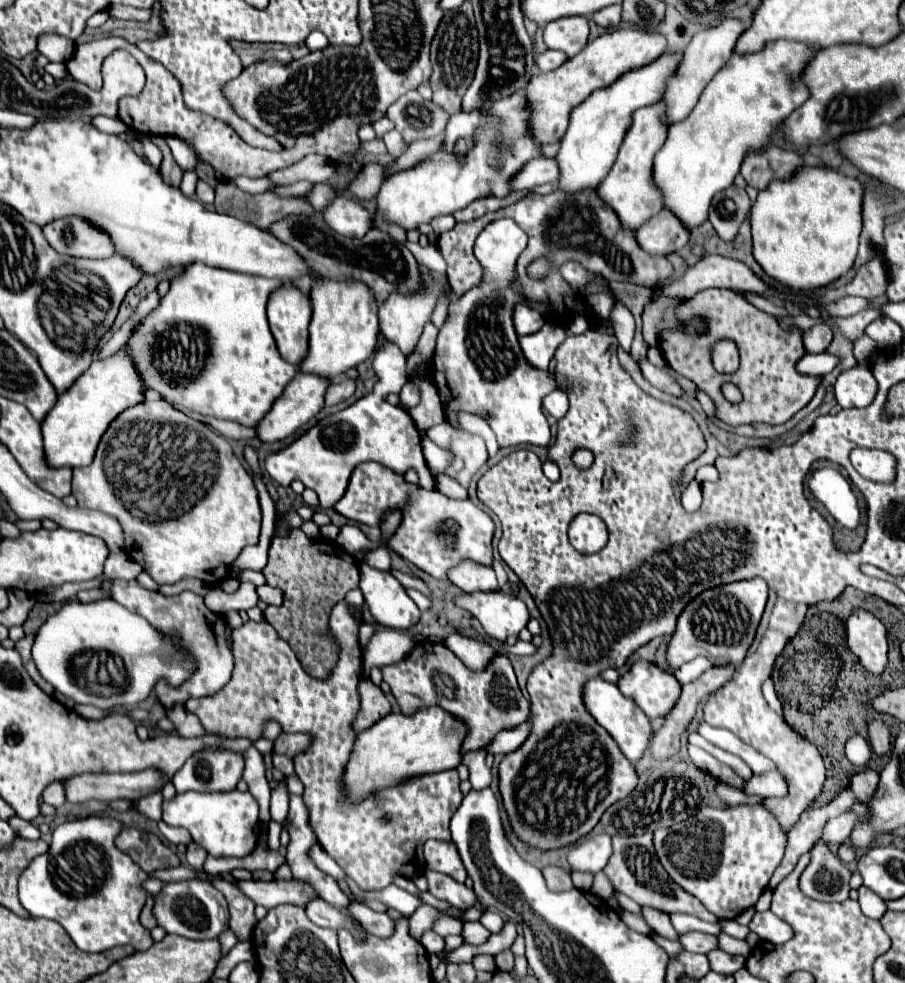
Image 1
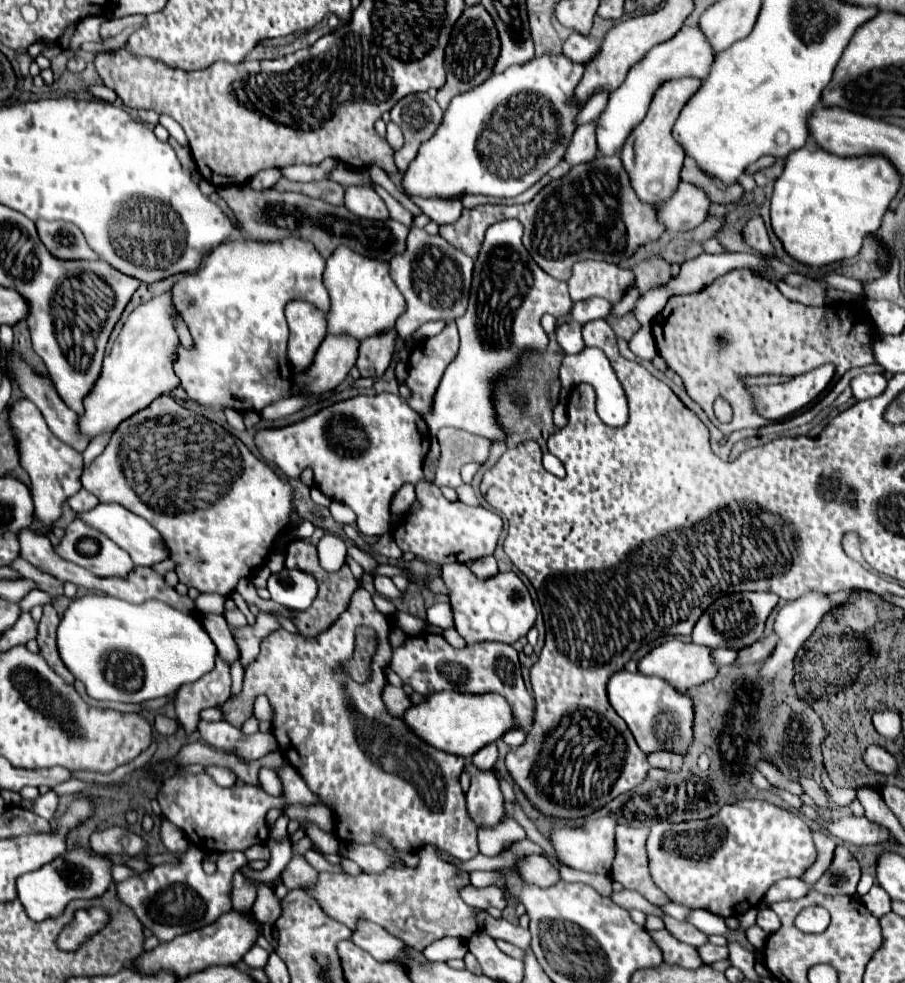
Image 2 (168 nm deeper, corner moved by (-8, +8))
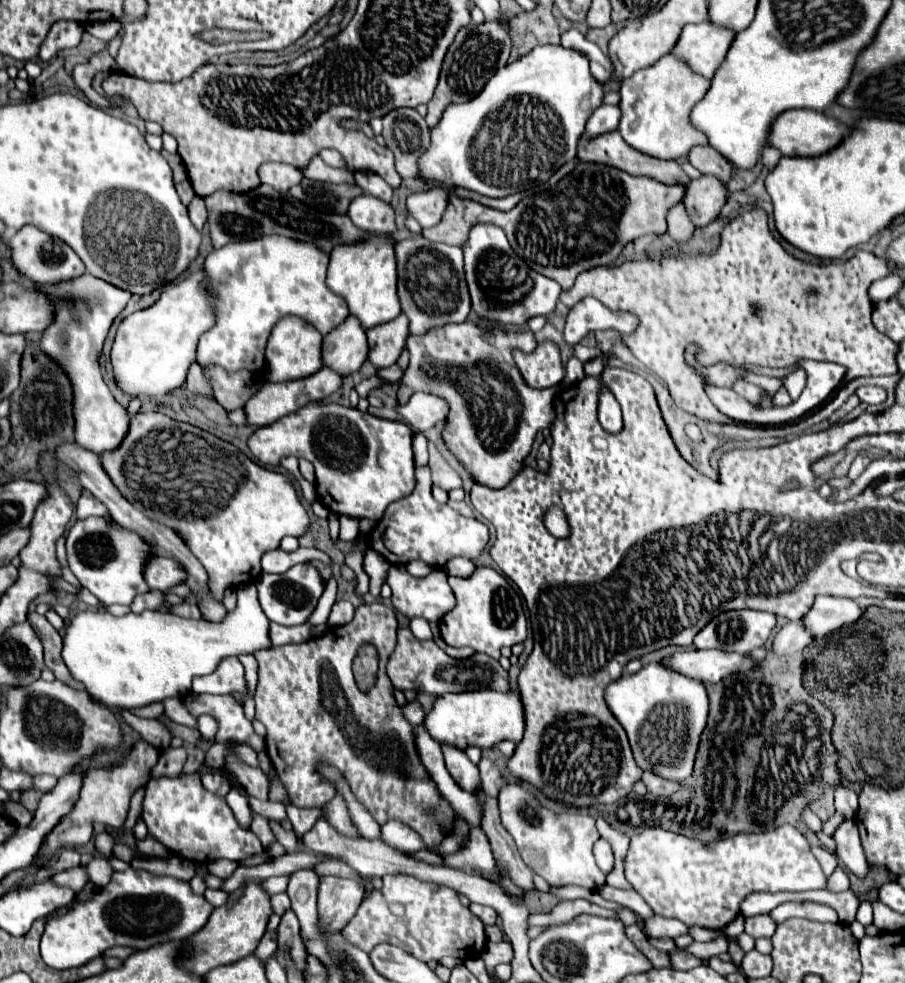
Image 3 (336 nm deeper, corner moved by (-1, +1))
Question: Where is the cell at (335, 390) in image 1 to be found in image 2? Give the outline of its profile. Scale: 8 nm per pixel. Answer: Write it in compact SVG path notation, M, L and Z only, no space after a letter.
M395 327L389 329L389 333L381 333L381 337L367 337L365 341L361 341L357 359L357 369L361 371L361 377L377 379L385 373L393 357L395 341L397 341Z

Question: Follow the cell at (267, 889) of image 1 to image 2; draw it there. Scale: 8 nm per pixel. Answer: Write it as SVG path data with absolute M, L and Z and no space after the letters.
M435 847L421 849L421 861L415 869L405 865L391 865L383 873L359 873L357 877L347 873L319 873L319 881L307 893L329 913L329 917L345 923L351 931L359 921L371 921L401 937L409 947L423 951L437 939L461 937L469 939L477 929L479 909L469 907L459 891L469 885L469 873L459 871L451 863L437 857Z

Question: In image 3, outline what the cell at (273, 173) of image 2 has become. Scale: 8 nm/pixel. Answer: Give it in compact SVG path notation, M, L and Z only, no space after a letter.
M268 162L268 164L260 166L258 176L260 176L262 184L270 184L280 192L288 192L288 188L302 182L304 172L300 168L296 168L296 166L290 166L290 164Z

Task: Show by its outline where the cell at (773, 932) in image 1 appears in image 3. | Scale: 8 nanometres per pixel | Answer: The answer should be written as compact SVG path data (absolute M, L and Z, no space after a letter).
M766 914L746 918L746 934L750 934L752 938L770 938L774 930L776 930L776 924Z

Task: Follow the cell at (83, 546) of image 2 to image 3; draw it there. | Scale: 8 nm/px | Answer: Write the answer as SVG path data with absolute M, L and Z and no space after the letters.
M104 518L78 520L66 536L66 554L68 554L68 566L70 566L72 574L80 580L82 588L88 588L104 604L126 604L128 606L136 594L150 590L146 586L146 582L142 580L142 556L140 556L142 552L152 554L152 548L136 532L130 532L116 524L110 524Z

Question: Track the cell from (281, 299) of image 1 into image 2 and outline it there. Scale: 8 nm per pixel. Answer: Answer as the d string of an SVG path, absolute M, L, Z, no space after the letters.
M293 301L285 307L289 323L287 361L293 373L301 373L313 363L313 353L325 339L325 313L305 301Z

